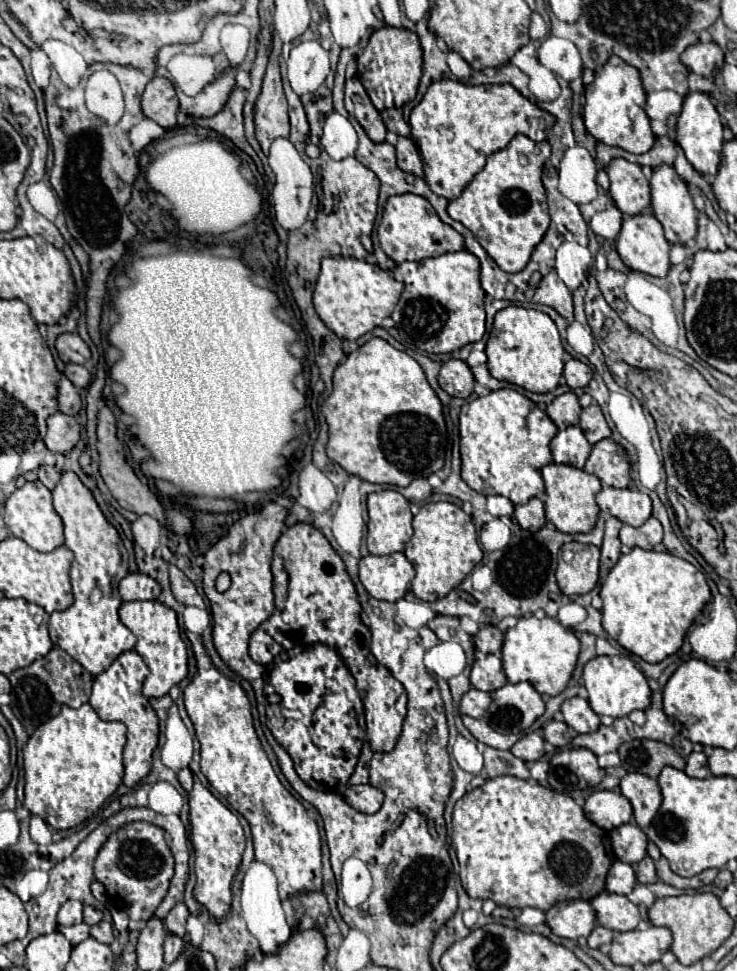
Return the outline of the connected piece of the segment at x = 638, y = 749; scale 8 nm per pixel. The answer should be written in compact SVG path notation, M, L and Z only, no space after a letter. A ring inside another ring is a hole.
M630 741L622 743L618 749L622 767L626 771L638 771L656 779L662 767L670 765L674 769L684 769L684 759L668 745L658 741Z

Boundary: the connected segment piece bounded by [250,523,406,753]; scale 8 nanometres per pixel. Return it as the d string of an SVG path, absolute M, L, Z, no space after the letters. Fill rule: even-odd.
M308 523L288 527L272 551L274 575L274 613L250 635L250 657L268 665L278 653L304 643L332 645L358 683L366 709L366 735L372 751L392 751L406 717L406 691L392 673L370 653L370 629L362 623L362 607L344 561L328 539Z

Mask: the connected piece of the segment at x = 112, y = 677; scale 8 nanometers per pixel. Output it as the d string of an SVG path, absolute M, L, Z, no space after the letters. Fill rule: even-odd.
M126 651L122 653L106 671L94 677L92 683L92 695L90 695L90 705L92 709L100 715L102 721L122 721L128 727L128 741L124 745L124 785L126 787L136 787L152 767L152 751L158 745L158 717L150 705L150 701L142 695L142 683L148 677L148 667L142 661L142 657L136 651Z

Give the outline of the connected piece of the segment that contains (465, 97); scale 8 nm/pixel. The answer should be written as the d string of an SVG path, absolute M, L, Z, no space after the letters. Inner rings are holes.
M440 79L428 87L426 95L422 101L412 109L410 113L410 137L420 149L422 161L424 161L424 179L430 187L432 193L454 199L462 193L462 189L472 181L472 177L484 169L486 159L494 153L500 151L508 145L508 141L524 133L532 141L544 141L548 139L548 123L546 123L546 113L540 109L536 103L520 95L518 89L514 89L508 83L502 85L468 85L452 79Z

